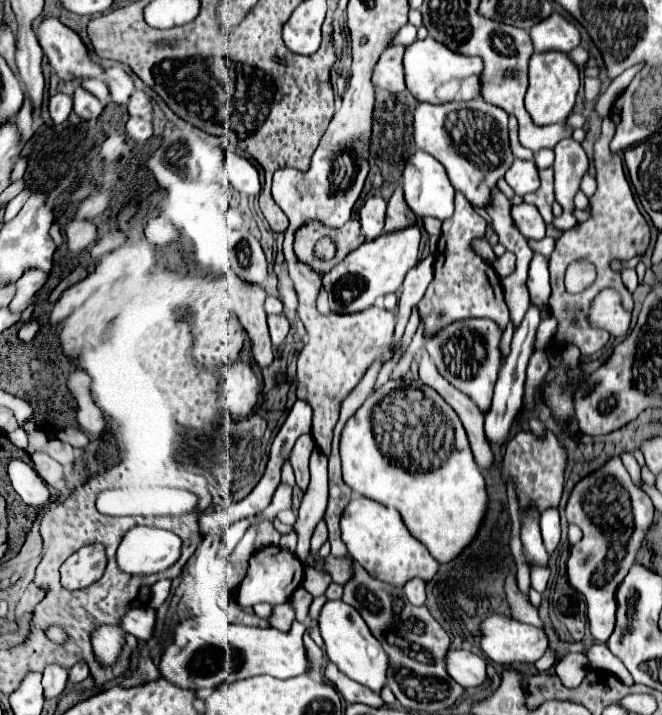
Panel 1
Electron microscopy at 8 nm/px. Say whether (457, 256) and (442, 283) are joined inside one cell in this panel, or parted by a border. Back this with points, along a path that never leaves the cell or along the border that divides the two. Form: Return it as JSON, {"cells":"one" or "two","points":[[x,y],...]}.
{"cells":"one","points":[[447,269]]}

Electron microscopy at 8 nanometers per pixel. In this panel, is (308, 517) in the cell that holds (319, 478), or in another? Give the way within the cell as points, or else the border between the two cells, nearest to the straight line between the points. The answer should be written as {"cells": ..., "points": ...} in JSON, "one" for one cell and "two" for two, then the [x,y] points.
{"cells":"one","points":[[316,498]]}

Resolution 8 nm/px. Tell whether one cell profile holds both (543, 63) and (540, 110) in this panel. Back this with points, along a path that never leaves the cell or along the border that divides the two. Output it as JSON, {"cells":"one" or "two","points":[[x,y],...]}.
{"cells":"one","points":[[538,86]]}

